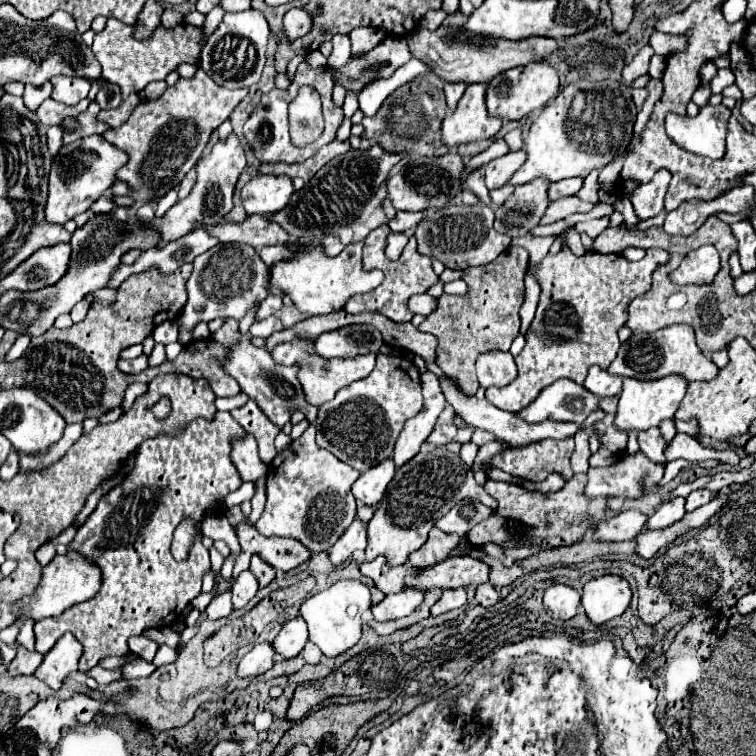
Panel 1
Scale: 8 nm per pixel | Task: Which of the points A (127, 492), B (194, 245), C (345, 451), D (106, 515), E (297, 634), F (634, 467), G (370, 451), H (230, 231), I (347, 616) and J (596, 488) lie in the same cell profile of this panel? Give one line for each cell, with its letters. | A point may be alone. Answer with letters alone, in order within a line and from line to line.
A D
B
C G
E
F J
H
I

